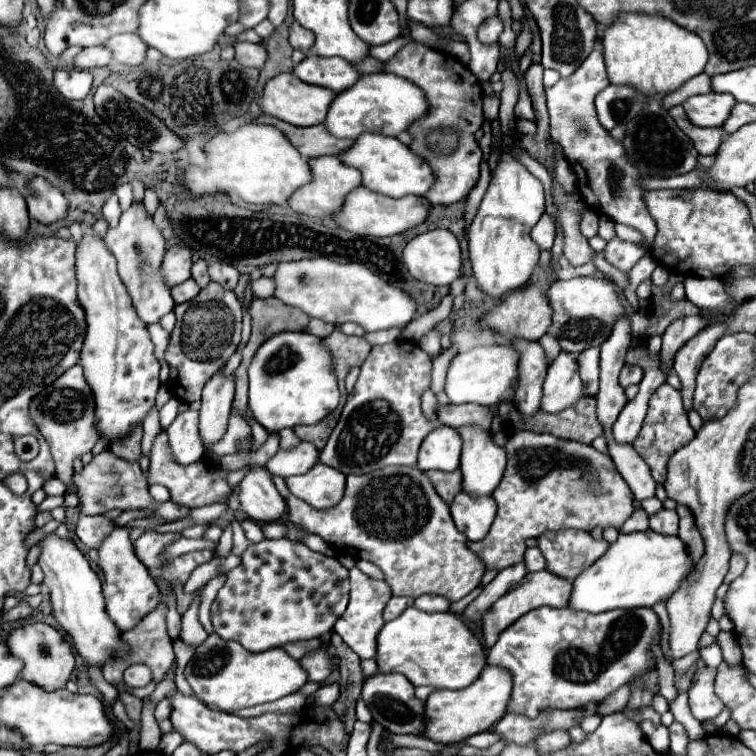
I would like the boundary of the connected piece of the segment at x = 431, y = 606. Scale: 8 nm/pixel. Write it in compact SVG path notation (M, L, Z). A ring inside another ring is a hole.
M420 595L414 601L414 607L420 609L420 611L426 611L426 613L448 611L448 605L450 605L450 601L444 599L444 597L440 597L440 595Z

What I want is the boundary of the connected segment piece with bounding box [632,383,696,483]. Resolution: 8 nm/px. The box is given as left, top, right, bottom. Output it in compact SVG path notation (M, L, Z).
M668 383L660 385L652 399L650 399L650 407L642 425L640 435L636 437L636 441L632 443L632 447L640 453L640 457L648 463L648 467L652 469L652 477L656 483L664 483L664 475L668 471L668 459L672 453L676 453L680 447L684 447L686 443L690 443L694 439L694 429L688 423L688 415L682 407L682 395L680 391L676 391L674 387L670 387Z

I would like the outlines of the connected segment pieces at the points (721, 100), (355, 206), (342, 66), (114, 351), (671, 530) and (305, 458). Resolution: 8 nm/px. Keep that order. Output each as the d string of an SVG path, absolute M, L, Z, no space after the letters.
M728 93L694 95L684 103L684 109L692 123L700 127L720 127L732 113L736 99Z
M366 187L354 189L348 197L340 213L336 213L336 223L344 227L346 231L358 233L358 235L374 235L374 237L388 237L388 235L398 235L404 233L406 229L412 229L416 225L422 225L430 213L430 201L426 197L416 197L416 195L406 195L400 199L386 197L382 193L374 193Z
M314 55L298 63L294 67L294 75L302 79L304 83L328 87L336 93L346 91L360 77L358 69L352 67L352 63L348 63L346 59L336 59L336 57L324 59L324 57L314 57Z
M84 229L76 249L76 279L78 301L86 311L88 323L80 365L96 399L98 431L114 443L126 437L154 405L160 387L160 363L154 357L154 345L146 325L136 319L136 311L132 311L132 303L128 303L128 293L116 273L116 257L92 229Z
M660 509L650 517L650 529L660 531L662 535L676 535L678 533L678 513L670 509Z
M302 441L292 449L278 449L278 453L266 463L266 469L272 475L286 479L292 475L302 475L314 463L318 463L318 451L312 447L312 443Z

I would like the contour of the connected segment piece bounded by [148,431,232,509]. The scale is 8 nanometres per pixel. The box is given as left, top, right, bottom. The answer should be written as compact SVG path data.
M160 431L158 437L154 439L152 453L150 453L150 475L148 475L148 483L150 485L160 483L160 485L168 487L170 495L172 495L172 501L178 503L178 505L190 507L190 509L192 507L204 507L204 505L216 503L220 497L228 495L228 489L232 489L226 483L226 471L218 469L218 467L212 467L204 459L200 459L198 463L188 465L188 467L180 467L178 463L172 463L172 457L170 457L170 451L168 451L166 431Z

